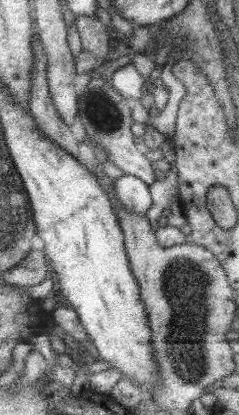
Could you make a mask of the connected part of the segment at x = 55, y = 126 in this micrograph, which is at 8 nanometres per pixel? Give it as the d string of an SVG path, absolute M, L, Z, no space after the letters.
M33 35L31 39L31 52L33 52L33 69L31 69L31 87L26 101L26 107L32 115L38 130L49 139L51 143L59 145L67 151L73 159L77 159L78 142L71 134L69 126L58 115L53 105L45 73L46 56L39 45L39 37Z

